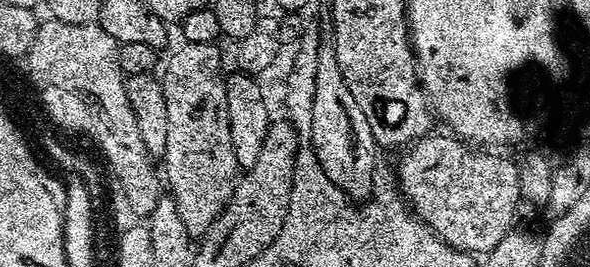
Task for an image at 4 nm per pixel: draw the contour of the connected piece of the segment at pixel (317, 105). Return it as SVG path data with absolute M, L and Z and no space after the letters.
M331 40L321 41L317 52L317 88L313 98L313 120L309 140L312 140L314 152L329 178L347 193L348 198L367 200L372 197L377 186L377 147L373 128L365 112L361 112L361 104L357 104L357 100L353 98L353 92L349 90L345 76L341 74L341 64L337 64L335 43Z

